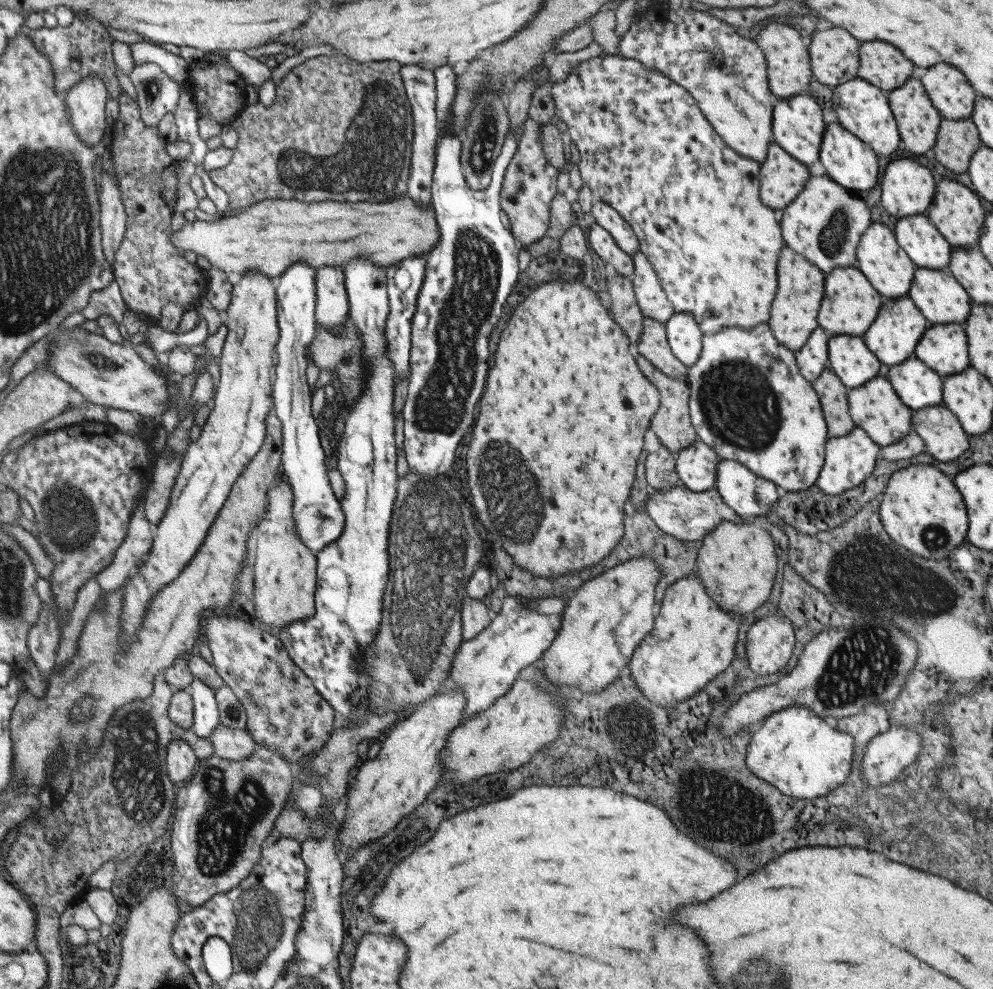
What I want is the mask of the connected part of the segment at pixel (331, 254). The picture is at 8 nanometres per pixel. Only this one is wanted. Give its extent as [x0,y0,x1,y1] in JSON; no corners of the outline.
[170,194,440,279]

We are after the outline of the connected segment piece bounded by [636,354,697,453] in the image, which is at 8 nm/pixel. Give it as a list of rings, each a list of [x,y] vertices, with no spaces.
[[[636,356],[636,364],[642,370],[642,374],[650,381],[660,395],[660,406],[651,419],[650,429],[656,433],[662,446],[672,453],[679,453],[684,448],[690,447],[697,439],[697,434],[691,424],[689,413],[690,389],[687,377],[674,378],[658,370],[645,356]]]

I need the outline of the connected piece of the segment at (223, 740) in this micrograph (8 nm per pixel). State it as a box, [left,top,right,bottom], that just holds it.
[209,723,258,761]

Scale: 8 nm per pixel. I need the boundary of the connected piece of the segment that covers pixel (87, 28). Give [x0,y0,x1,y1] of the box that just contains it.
[32,16,121,98]

